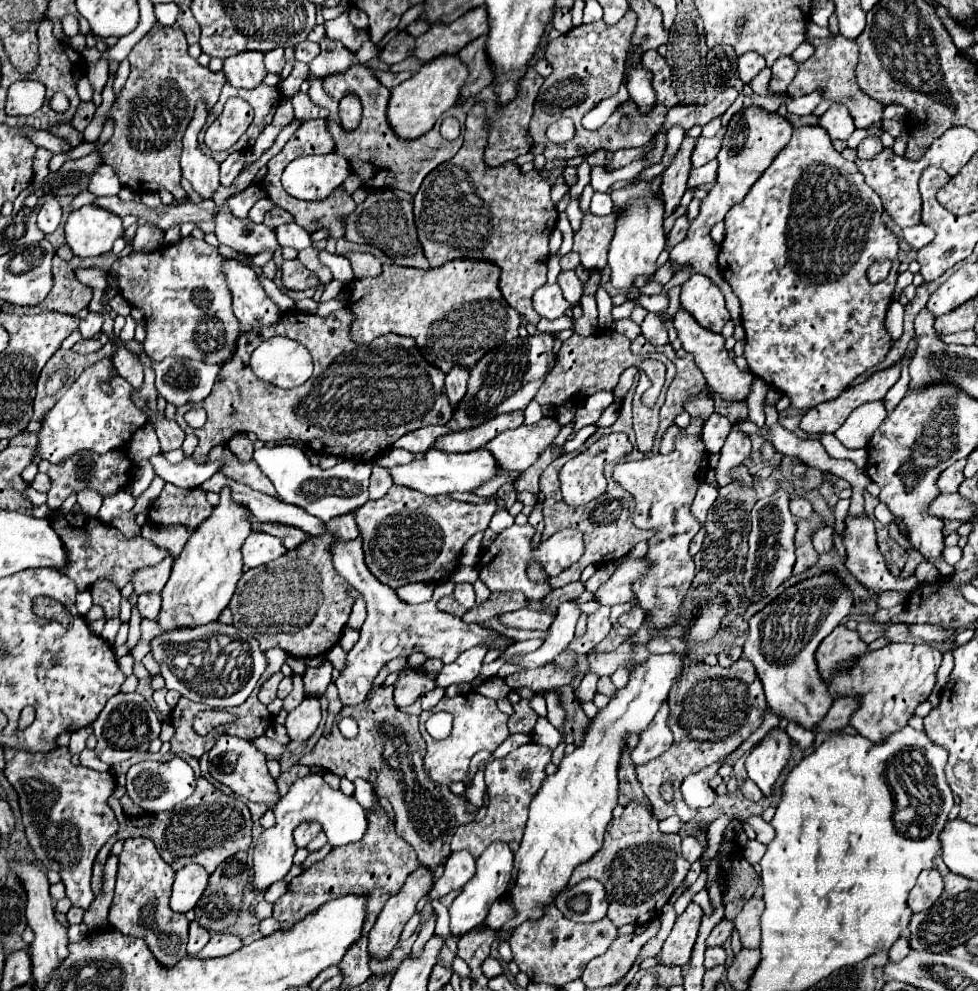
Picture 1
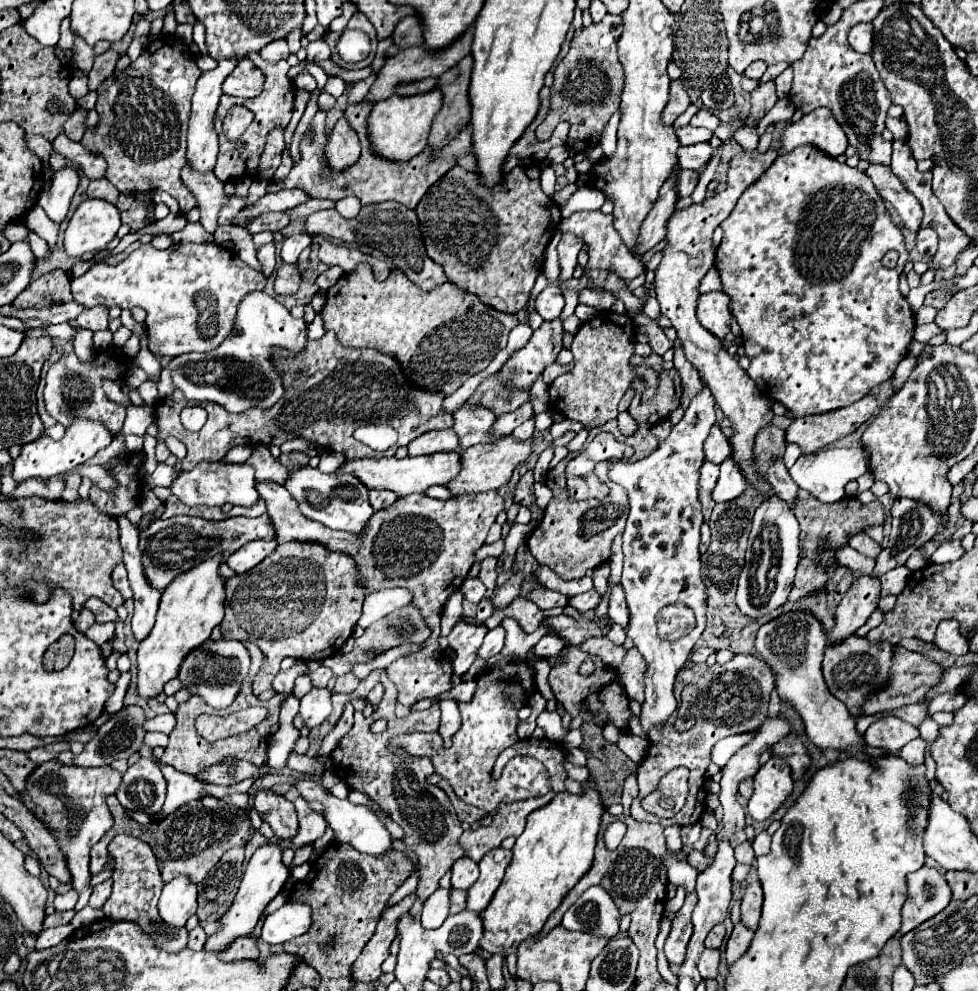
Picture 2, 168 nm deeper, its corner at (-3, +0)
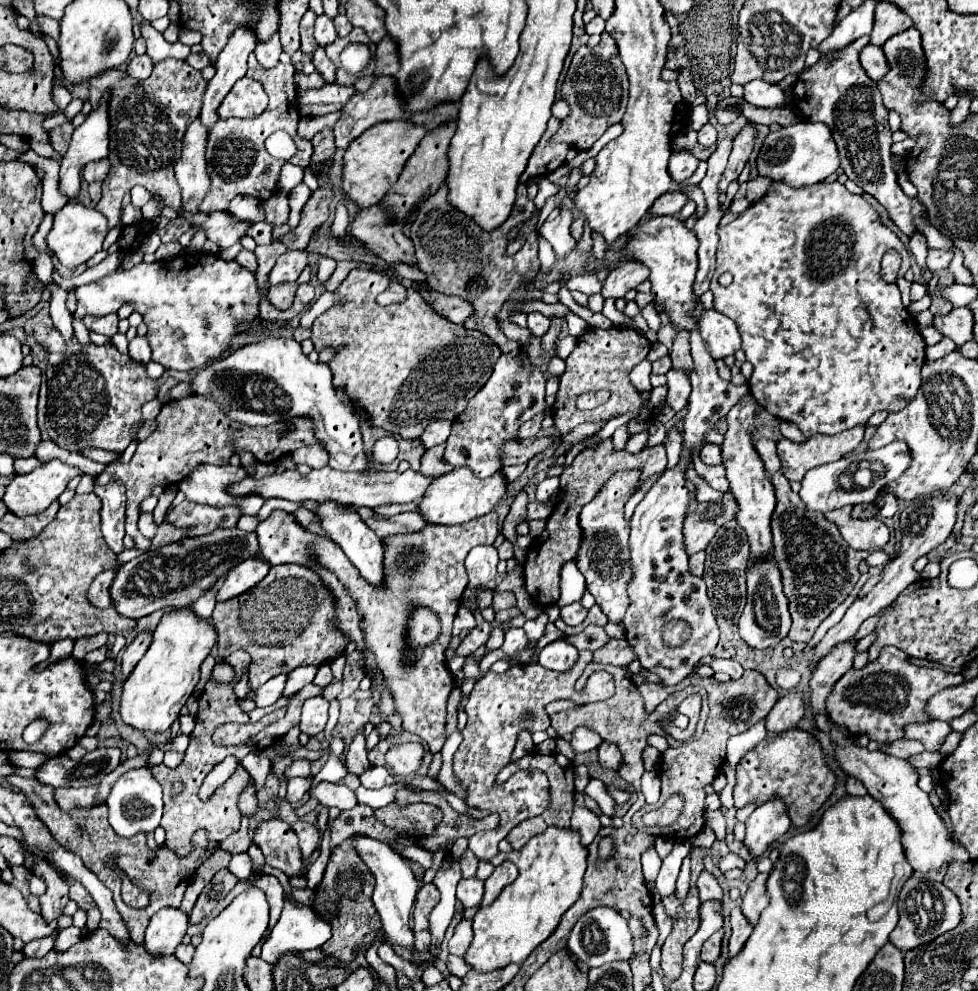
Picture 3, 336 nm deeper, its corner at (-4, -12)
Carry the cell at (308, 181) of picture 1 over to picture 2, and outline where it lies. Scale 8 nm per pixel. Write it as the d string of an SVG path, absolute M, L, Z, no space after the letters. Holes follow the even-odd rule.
M294 187L294 189L282 189L278 193L266 193L262 199L258 199L248 211L244 213L238 213L234 217L232 223L236 225L246 225L248 219L260 215L260 213L266 213L266 211L286 211L290 207L296 207L300 203L306 203L310 201L310 195L306 195L304 189L300 187Z

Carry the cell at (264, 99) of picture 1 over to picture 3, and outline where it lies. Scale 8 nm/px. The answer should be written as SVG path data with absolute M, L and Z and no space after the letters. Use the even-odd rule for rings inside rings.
M253 53L249 55L247 75L251 79L257 79L265 87L265 91L269 95L269 105L255 119L225 119L225 121L221 119L215 123L215 127L211 127L207 151L205 151L207 173L211 175L211 191L207 193L207 199L203 199L203 203L199 205L201 213L215 211L215 209L229 213L229 201L235 195L251 195L251 197L257 197L259 201L267 201L269 197L273 197L277 193L277 181L279 181L279 173L281 173L281 167L285 165L285 161L273 159L267 153L265 139L279 129L287 131L297 145L297 153L289 162L303 168L309 166L311 143L297 137L299 99L297 99L297 87L293 83L293 73L295 73L295 67L291 63L289 65L277 63L275 67L265 69L265 67L259 67Z

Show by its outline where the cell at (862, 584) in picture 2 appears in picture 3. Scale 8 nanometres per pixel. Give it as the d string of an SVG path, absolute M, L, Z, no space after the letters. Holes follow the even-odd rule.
M847 641L837 645L835 651L831 651L819 661L817 671L809 681L809 687L811 687L809 703L813 709L813 717L819 713L825 713L827 695L831 695L831 687L851 669L853 657L855 657L855 643Z

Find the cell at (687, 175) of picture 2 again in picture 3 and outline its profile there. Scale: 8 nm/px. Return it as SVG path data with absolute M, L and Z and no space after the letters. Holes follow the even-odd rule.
M667 191L663 193L653 205L649 215L675 215L687 203L687 195L681 191Z

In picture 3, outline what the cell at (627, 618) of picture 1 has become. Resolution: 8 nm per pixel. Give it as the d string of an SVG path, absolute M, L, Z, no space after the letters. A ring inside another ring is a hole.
M639 469L617 471L597 493L597 497L587 503L579 513L579 525L583 527L583 543L579 547L579 555L575 563L579 571L585 575L587 591L595 597L601 611L609 617L609 621L619 623L627 611L627 583L631 581L631 565L629 565L629 521L623 515L623 507L627 499L635 493L637 481L641 479Z

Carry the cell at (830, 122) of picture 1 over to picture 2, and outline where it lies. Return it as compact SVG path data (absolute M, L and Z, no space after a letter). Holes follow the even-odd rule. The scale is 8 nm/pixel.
M820 107L808 115L804 115L800 121L792 123L782 137L780 153L786 153L798 145L816 145L818 149L826 151L832 157L838 157L846 151L846 133L842 127L838 127L838 121L834 115L830 115L830 109Z

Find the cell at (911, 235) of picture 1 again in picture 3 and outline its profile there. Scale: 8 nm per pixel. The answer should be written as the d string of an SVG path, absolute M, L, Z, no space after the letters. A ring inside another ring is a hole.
M931 249L929 253L927 253L927 267L929 267L929 271L941 271L941 269L947 269L949 267L949 263L951 263L951 259L953 259L953 253L949 253L949 251L941 251L941 249Z

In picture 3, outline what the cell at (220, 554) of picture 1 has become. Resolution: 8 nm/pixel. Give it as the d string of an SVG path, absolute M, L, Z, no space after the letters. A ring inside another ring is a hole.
M191 607L175 609L171 615L165 615L153 633L153 643L151 643L149 651L137 663L131 677L123 683L123 693L121 693L121 703L119 703L119 715L121 715L123 723L127 723L139 731L151 731L151 733L167 731L179 717L181 707L191 697L193 687L199 681L199 667L205 661L205 657L209 655L215 641L217 641L215 629L205 619L197 619Z

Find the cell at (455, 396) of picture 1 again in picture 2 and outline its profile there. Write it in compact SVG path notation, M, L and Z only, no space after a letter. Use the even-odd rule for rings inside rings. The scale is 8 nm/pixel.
M466 401L454 411L454 433L460 439L460 447L468 449L478 443L492 443L490 425L494 423L494 413L486 407L470 407Z

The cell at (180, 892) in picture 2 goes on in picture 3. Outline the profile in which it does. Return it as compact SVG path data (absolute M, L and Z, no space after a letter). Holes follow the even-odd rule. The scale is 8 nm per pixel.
M165 907L157 911L151 917L149 927L145 931L145 943L143 943L145 951L149 951L155 957L173 955L185 935L187 923L189 923L189 917L181 909Z

